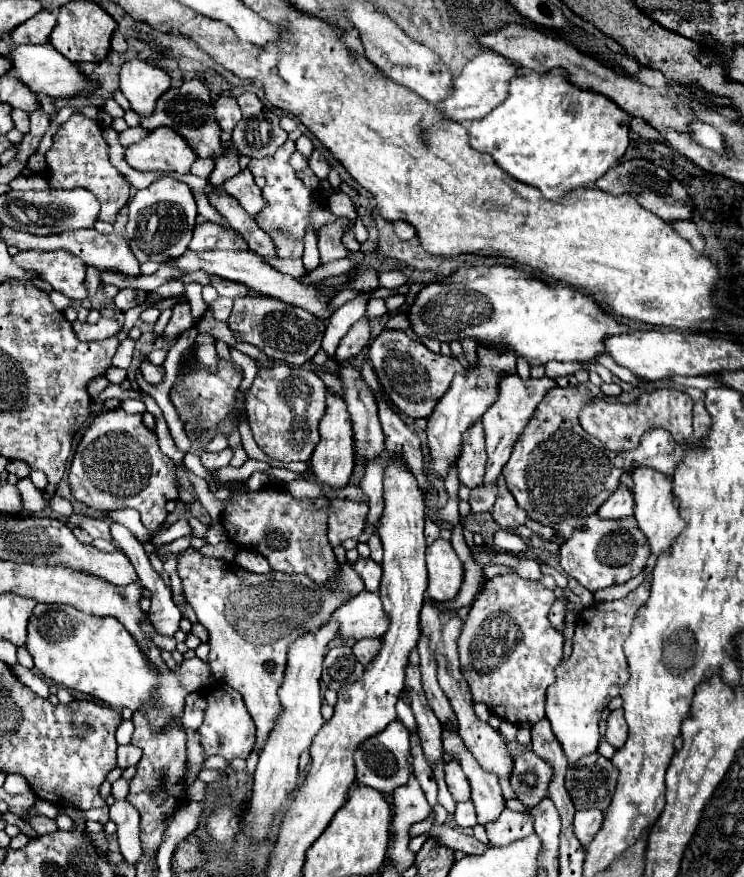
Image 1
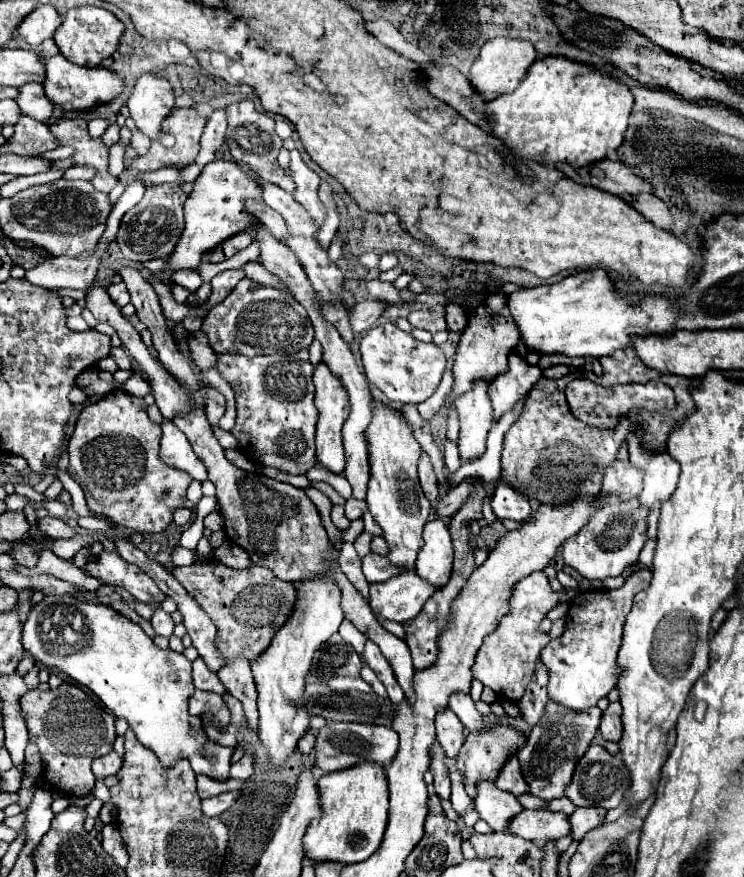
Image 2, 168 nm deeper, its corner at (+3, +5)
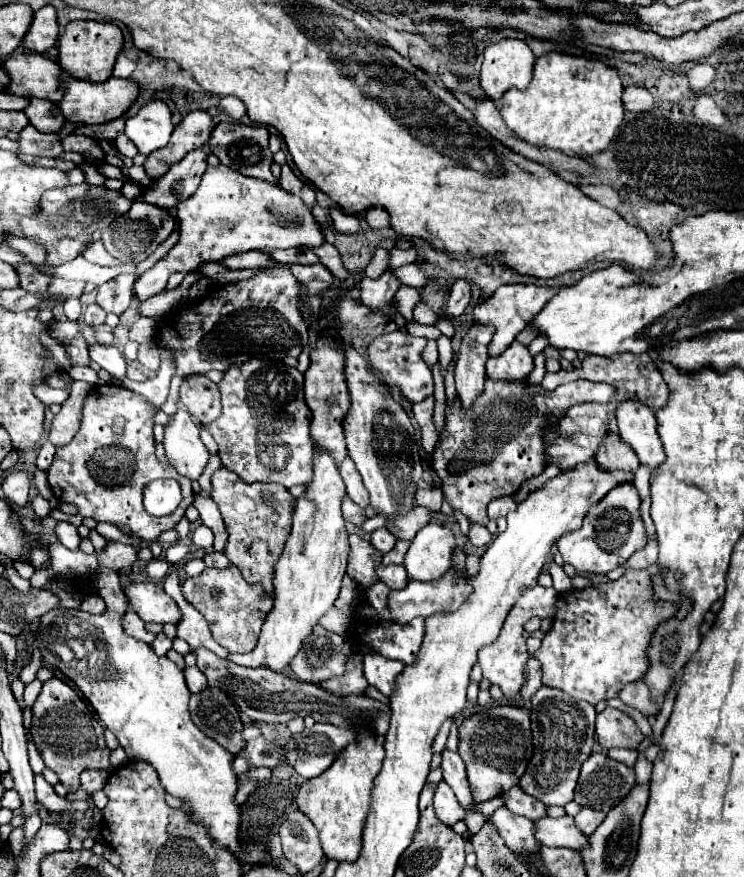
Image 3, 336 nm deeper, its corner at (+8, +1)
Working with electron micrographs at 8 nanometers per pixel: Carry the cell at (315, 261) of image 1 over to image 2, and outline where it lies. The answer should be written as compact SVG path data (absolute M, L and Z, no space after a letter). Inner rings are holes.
M241 100L241 102L235 102L235 104L227 106L227 120L229 120L227 146L229 146L231 156L241 164L251 166L259 174L261 180L277 184L277 186L281 186L283 190L287 190L293 196L295 194L295 182L283 174L281 166L275 166L277 164L275 162L277 154L279 154L279 150L283 146L283 140L279 136L275 136L275 130L273 130L275 120L267 112L257 110L253 100Z

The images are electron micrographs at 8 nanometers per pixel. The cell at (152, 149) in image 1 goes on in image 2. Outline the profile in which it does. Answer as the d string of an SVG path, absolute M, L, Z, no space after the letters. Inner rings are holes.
M173 108L173 112L163 120L163 132L173 134L175 144L165 148L161 142L153 142L151 150L143 156L131 158L129 166L137 172L159 170L163 166L189 166L199 154L199 138L205 122L207 118L199 116L195 108Z

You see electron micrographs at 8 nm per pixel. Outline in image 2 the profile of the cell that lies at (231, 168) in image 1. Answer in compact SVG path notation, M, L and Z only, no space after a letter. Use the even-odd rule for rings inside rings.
M221 158L209 162L203 168L203 174L199 174L199 178L193 182L193 190L185 202L185 230L169 258L169 268L173 272L181 268L197 268L201 262L201 254L213 250L237 232L251 230L257 218L245 210L245 200L249 198L261 200L261 188L255 180L245 176L235 162L227 162Z

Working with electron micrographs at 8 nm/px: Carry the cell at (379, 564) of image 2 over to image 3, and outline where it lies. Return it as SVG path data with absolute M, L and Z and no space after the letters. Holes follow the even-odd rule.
M402 564L400 566L378 566L376 572L390 590L402 590L402 586L406 586L408 582L408 574Z

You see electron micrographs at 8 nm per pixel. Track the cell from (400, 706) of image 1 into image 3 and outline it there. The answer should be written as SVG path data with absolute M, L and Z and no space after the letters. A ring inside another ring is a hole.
M366 654L364 656L364 676L384 696L392 696L396 676L402 670L404 670L402 662L390 660L390 658L382 658L382 654Z

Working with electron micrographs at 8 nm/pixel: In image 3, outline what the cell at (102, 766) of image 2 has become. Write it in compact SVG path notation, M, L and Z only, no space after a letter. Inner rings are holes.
M84 770L80 774L80 788L92 796L96 790L102 790L106 784L106 778L110 776L110 772L106 770Z

